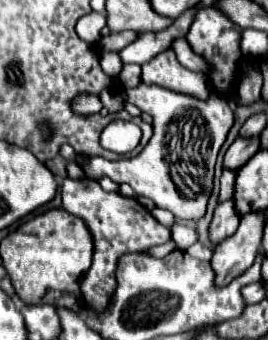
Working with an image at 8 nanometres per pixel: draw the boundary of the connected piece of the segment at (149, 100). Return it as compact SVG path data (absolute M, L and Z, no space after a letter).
M144 83L134 89L124 89L122 97L152 115L154 135L138 153L138 157L118 161L92 157L86 165L82 165L86 177L110 177L120 185L128 183L136 197L152 199L156 207L172 211L176 219L198 221L208 207L218 151L234 123L232 105L218 93L212 93L208 101L200 101L158 85L152 87Z

